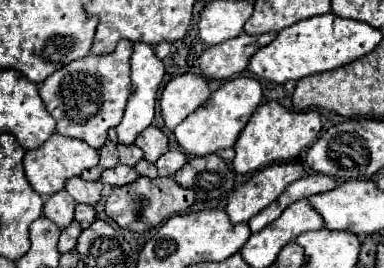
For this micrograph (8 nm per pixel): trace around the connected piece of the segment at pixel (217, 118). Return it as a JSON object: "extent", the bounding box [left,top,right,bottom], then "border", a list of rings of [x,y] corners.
{"extent":[174,76,262,156],"border":[[[248,76],[228,80],[216,92],[212,92],[212,96],[196,112],[186,116],[186,120],[178,124],[178,128],[174,130],[176,142],[190,156],[208,156],[222,148],[232,148],[234,142],[238,140],[238,134],[246,126],[248,118],[258,108],[260,100],[262,100],[262,86],[258,80]]]}

